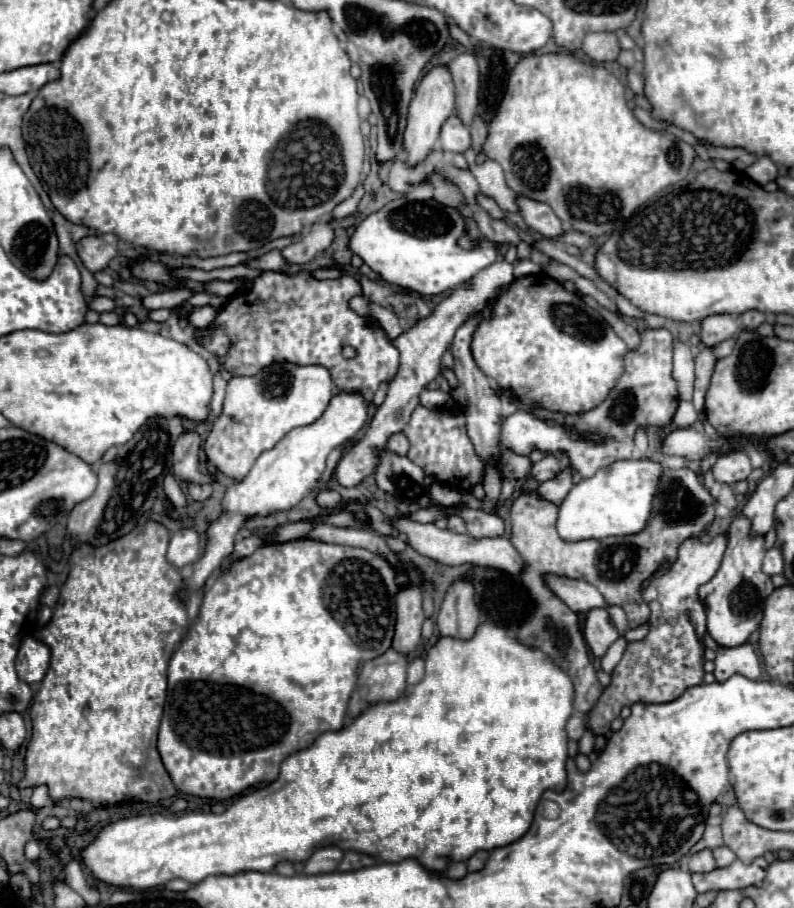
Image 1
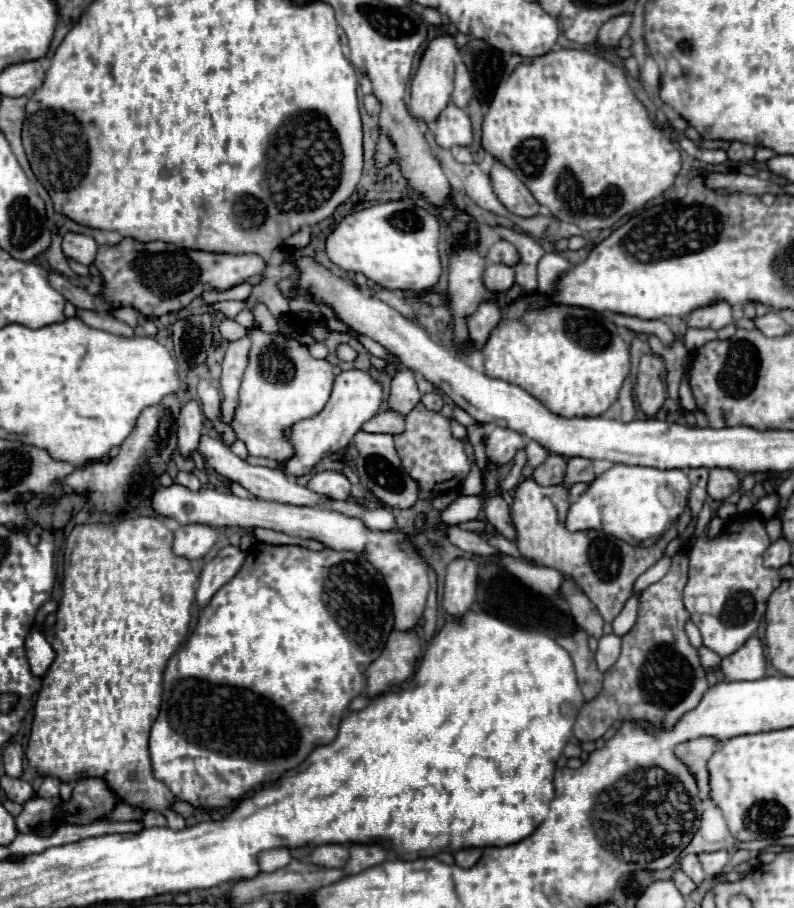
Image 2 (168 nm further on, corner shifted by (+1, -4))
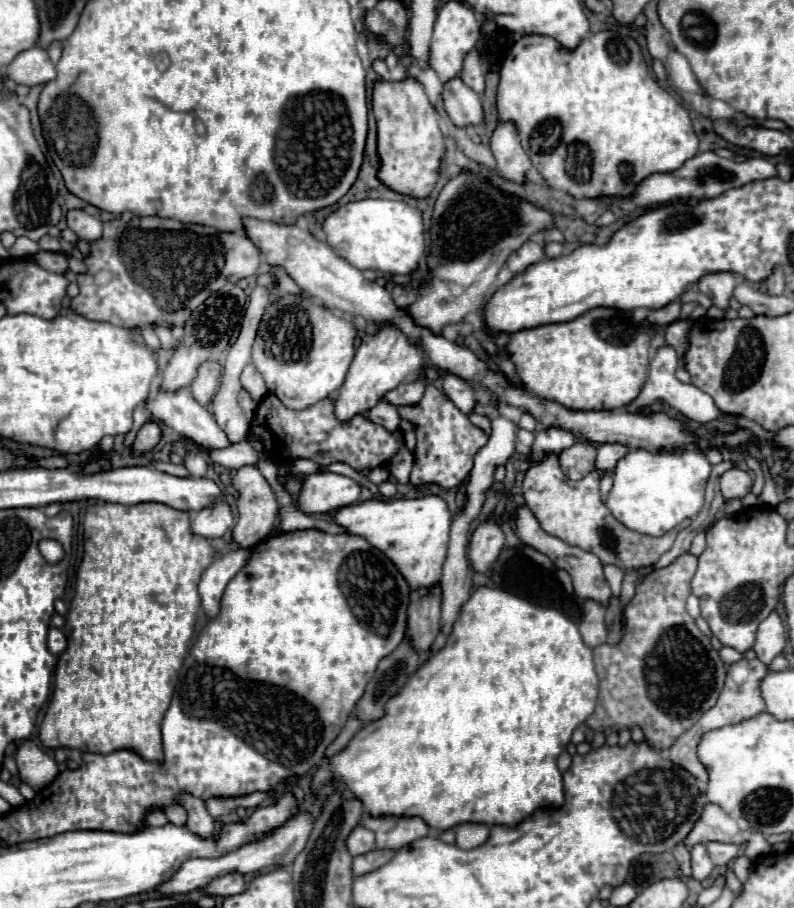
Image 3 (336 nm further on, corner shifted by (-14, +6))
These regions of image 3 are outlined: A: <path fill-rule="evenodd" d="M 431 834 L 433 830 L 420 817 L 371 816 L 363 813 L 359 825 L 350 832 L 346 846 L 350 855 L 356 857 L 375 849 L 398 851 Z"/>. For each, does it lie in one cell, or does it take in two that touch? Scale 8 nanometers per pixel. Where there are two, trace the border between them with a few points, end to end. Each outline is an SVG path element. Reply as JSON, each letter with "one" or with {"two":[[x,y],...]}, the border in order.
{"A":{"two":[[359,825],[366,827],[374,835],[375,848]]}}

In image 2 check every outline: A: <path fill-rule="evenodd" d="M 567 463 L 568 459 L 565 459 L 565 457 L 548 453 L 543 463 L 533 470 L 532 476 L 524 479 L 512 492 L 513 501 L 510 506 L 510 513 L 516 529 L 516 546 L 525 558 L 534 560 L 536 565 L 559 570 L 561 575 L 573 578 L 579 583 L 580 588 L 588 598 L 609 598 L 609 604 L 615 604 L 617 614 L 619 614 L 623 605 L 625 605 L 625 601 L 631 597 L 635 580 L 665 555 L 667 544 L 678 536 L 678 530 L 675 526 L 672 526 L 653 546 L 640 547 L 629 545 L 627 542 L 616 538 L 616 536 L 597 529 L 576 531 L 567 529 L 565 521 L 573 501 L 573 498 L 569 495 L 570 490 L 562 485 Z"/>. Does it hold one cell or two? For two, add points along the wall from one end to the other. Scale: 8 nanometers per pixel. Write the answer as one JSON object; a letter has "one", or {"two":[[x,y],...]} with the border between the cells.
{"A":{"two":[[531,477],[544,486],[561,485]]}}

